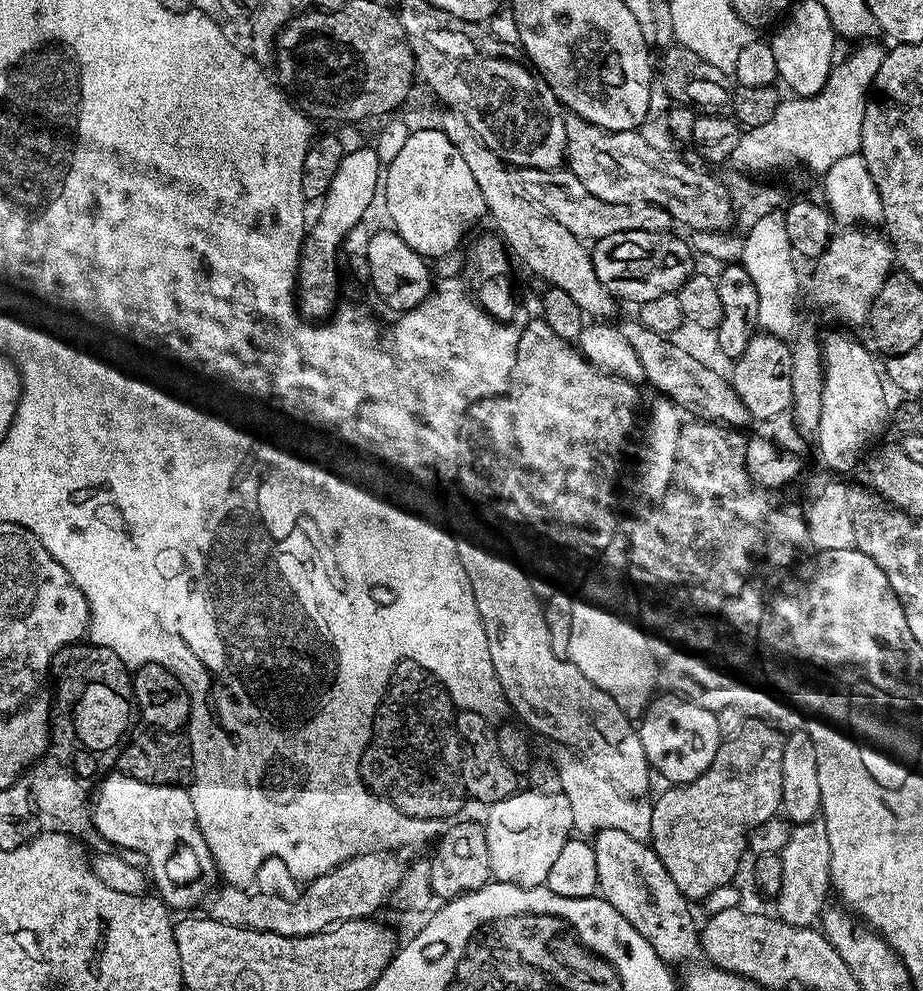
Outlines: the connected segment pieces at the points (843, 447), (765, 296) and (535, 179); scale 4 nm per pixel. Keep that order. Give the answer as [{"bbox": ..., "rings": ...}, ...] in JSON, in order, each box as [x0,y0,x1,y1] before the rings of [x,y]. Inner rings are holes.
[{"bbox":[814,332,890,474],"rings":[[[832,332],[822,340],[822,418],[814,436],[815,439],[820,439],[816,444],[820,451],[820,460],[832,474],[844,474],[840,472],[848,471],[851,473],[877,443],[875,440],[888,428],[890,408],[888,412],[888,396],[884,393],[886,384],[882,379],[881,369],[880,372],[876,369],[877,357],[869,352],[854,337],[847,336],[844,332]]]},{"bbox":[738,211,800,337],"rings":[[[783,211],[770,212],[759,219],[752,228],[747,229],[742,241],[743,248],[738,260],[743,264],[746,274],[750,274],[754,290],[758,290],[759,327],[770,335],[791,337],[797,331],[796,299],[800,296],[800,276],[796,273],[797,257],[790,246],[790,238],[786,235]]]},{"bbox":[514,168,673,242],"rings":[[[516,168],[514,172],[516,186],[554,222],[566,226],[570,234],[579,240],[595,242],[602,238],[610,238],[610,234],[623,232],[667,232],[673,227],[672,215],[662,206],[653,204],[619,204],[618,202],[602,202],[602,198],[594,198],[574,174],[559,168]]]}]

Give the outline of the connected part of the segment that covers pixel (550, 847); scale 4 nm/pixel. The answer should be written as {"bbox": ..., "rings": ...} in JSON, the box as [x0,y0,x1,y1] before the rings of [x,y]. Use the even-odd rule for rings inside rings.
{"bbox":[483,790,574,888],"rings":[[[518,790],[510,798],[491,805],[487,809],[488,820],[483,821],[486,830],[486,846],[490,849],[490,870],[492,880],[502,884],[517,884],[523,888],[538,888],[547,885],[548,875],[554,867],[562,846],[573,835],[574,814],[570,802],[563,792],[558,794],[538,794],[531,790]]]}

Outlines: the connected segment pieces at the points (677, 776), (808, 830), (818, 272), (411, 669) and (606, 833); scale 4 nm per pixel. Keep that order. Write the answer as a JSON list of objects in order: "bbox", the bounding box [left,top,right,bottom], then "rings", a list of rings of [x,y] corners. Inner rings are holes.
[{"bbox":[639,694,720,785],"rings":[[[664,694],[661,697],[661,700],[660,697],[653,699],[639,721],[640,741],[646,750],[649,765],[657,773],[660,771],[669,785],[689,784],[708,769],[720,748],[716,713],[694,706],[694,702],[681,700],[679,696]]]},{"bbox":[774,818,832,928],"rings":[[[817,818],[793,827],[790,842],[780,851],[782,862],[782,890],[774,898],[775,915],[782,922],[799,928],[813,927],[829,903],[832,879],[830,878],[830,834],[826,834],[823,819]]]},{"bbox":[812,226,894,325],"rings":[[[848,226],[840,231],[844,232],[837,231],[814,261],[812,304],[816,308],[825,308],[834,319],[844,324],[863,325],[878,290],[893,271],[894,253],[879,231],[868,231],[860,226]]]},{"bbox":[360,660,466,821],"rings":[[[401,660],[388,677],[384,696],[376,708],[372,738],[360,759],[361,780],[369,792],[389,800],[402,814],[447,821],[463,813],[460,811],[466,801],[460,750],[452,697],[418,662]]]},{"bbox":[591,830,702,966],"rings":[[[602,830],[591,841],[598,862],[598,892],[669,965],[676,966],[679,960],[700,956],[702,949],[698,939],[698,924],[688,913],[690,902],[678,890],[674,878],[662,866],[651,843],[630,838],[620,830]]]}]

